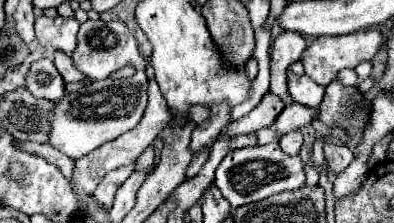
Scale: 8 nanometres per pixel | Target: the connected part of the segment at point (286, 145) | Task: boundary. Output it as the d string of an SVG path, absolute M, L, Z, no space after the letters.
M289 132L287 136L283 136L279 140L279 144L281 144L283 152L287 152L287 154L299 154L301 144L303 144L303 136L301 136L301 132Z

